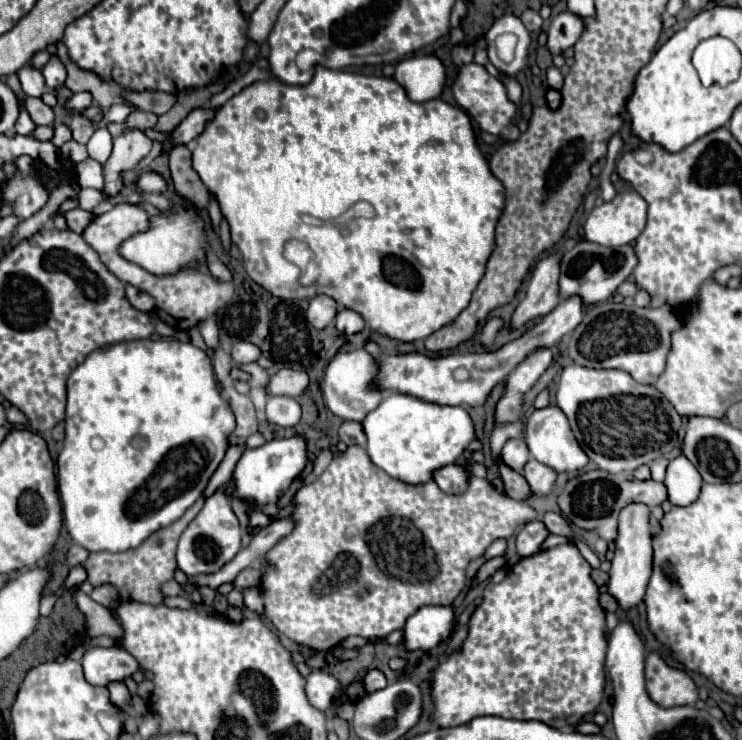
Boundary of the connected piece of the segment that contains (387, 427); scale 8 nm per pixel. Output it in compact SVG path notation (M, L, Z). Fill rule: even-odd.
M400 393L386 395L382 403L366 415L362 425L368 437L366 451L370 461L390 477L408 485L428 483L436 469L456 463L470 441L476 439L472 419L464 407L426 403Z

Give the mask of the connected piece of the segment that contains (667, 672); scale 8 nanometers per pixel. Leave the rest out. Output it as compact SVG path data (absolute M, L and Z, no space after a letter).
M650 651L646 657L646 689L658 705L694 705L698 699L696 685L686 671L670 667L660 653Z

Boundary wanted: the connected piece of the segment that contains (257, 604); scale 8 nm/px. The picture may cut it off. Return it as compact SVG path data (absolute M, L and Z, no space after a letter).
M246 589L244 593L244 603L248 609L252 609L254 613L262 613L264 611L264 601L262 601L262 591L260 589Z

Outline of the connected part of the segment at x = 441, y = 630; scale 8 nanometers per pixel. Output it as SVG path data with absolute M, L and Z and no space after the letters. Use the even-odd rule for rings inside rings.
M428 605L418 609L404 627L404 649L430 651L446 641L456 627L452 605Z

